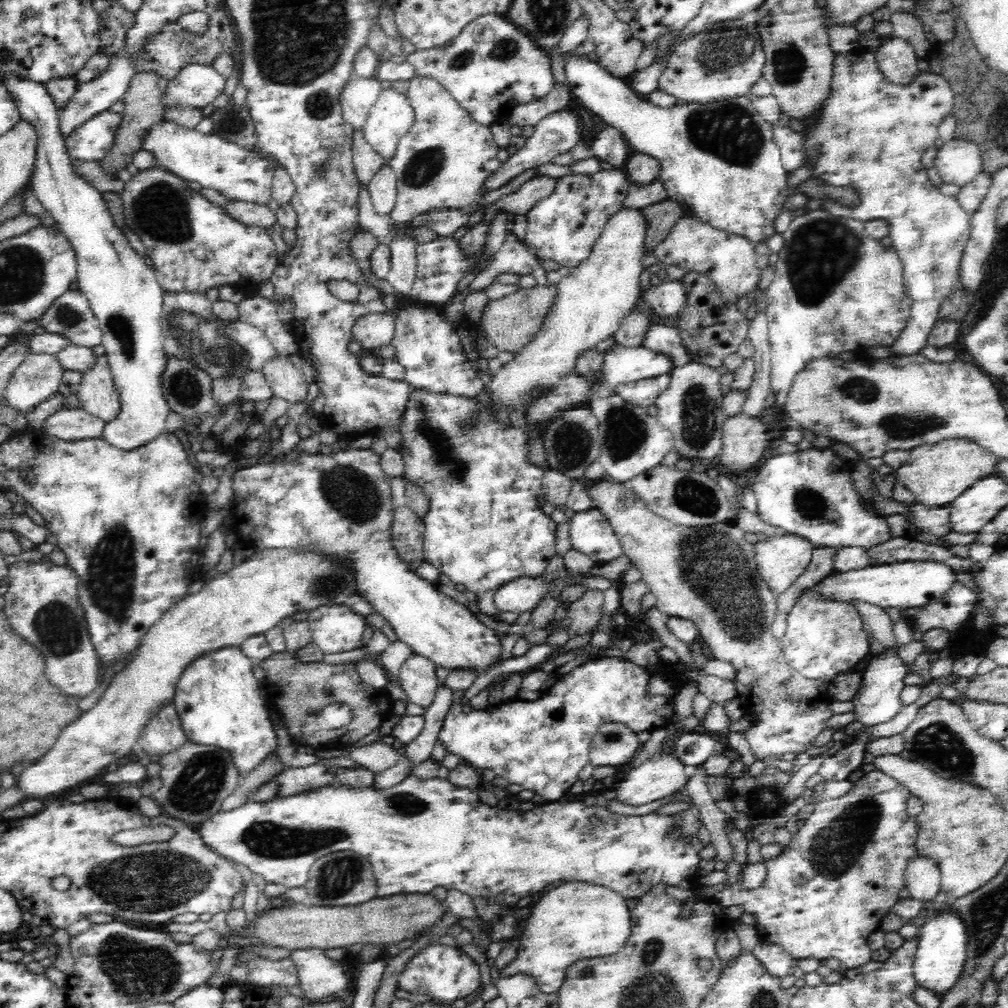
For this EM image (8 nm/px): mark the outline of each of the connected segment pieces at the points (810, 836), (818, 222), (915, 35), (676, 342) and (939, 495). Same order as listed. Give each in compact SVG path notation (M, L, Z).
M884 771L865 773L842 798L825 798L815 804L806 824L782 854L765 862L767 875L758 888L746 890L733 883L715 893L714 900L725 908L736 906L754 914L759 937L780 945L794 958L835 958L849 969L872 961L868 936L880 929L882 919L900 898L900 890L906 887L906 864L917 852L918 823L906 812L910 796L904 785Z
M820 208L809 211L801 216L795 216L789 227L783 232L784 247L779 251L779 259L775 264L775 275L766 289L766 315L768 315L769 341L772 343L771 360L771 391L775 394L775 405L773 411L783 412L783 406L790 392L793 380L802 367L806 367L810 360L816 358L834 358L842 352L856 351L862 347L890 346L900 336L906 326L911 312L911 300L907 295L906 287L903 285L903 264L898 254L892 247L885 248L878 240L868 237L864 222L853 219L831 215L828 211Z
M887 12L885 16L893 26L891 36L909 42L914 47L917 58L925 58L932 42L926 38L922 23L909 12Z
M655 321L645 328L641 344L653 354L666 354L673 363L673 368L692 361L692 353L682 345L678 329L664 321Z
M968 438L948 439L909 451L908 460L896 469L896 478L914 494L916 502L929 507L942 506L952 503L981 478L996 473L998 460L992 452Z

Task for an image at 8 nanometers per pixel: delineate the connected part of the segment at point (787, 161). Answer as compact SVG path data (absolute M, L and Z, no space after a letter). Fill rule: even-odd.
M773 126L773 140L779 147L784 170L790 173L804 165L804 140L801 134L794 132L790 126Z

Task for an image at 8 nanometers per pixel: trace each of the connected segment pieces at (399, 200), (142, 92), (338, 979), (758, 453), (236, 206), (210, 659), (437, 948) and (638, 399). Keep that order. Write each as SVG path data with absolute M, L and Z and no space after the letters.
M412 78L406 96L415 111L413 126L398 142L398 148L388 162L397 179L397 195L393 209L388 213L390 227L398 228L409 223L419 214L433 209L456 209L465 213L474 213L479 209L479 202L488 193L486 181L499 172L502 164L496 158L500 150L494 141L490 128L472 119L452 95L431 78Z
M137 71L130 81L128 90L123 97L126 104L122 112L123 122L119 130L116 130L114 147L106 154L98 164L104 168L105 174L116 179L117 170L126 170L126 166L132 165L132 157L142 150L142 140L152 126L156 126L164 120L166 107L164 107L164 95L167 91L167 80L152 71Z
M325 949L293 950L289 957L295 962L299 986L305 1003L326 1002L332 995L347 992L350 976L342 961L324 955Z
M742 411L729 416L723 424L722 458L717 457L715 462L734 472L748 470L768 453L766 430L760 416L750 417Z
M230 200L221 208L232 219L246 226L258 226L265 229L276 224L276 211L271 210L267 204L261 205L254 202Z
M239 645L198 656L176 680L172 702L179 712L187 740L227 750L234 756L240 780L278 748L272 714L260 693L261 683L256 663L243 654Z
M430 944L410 958L397 979L398 988L412 992L412 994L426 994L429 1001L441 1004L453 1002L458 998L466 998L480 985L480 971L478 964L466 953L450 948L443 944Z
M670 373L654 378L630 380L628 383L618 384L616 393L618 393L626 403L648 407L655 404L658 396L669 388L670 382Z

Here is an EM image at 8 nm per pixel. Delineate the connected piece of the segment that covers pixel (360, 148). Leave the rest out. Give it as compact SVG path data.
M353 130L353 163L360 187L368 187L372 178L385 166L384 158L372 149L365 140L364 132Z

